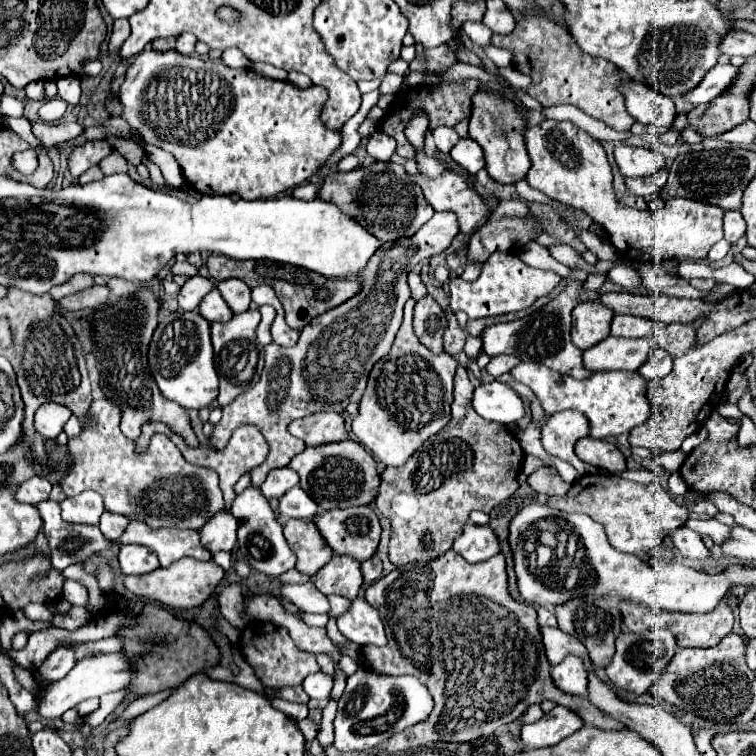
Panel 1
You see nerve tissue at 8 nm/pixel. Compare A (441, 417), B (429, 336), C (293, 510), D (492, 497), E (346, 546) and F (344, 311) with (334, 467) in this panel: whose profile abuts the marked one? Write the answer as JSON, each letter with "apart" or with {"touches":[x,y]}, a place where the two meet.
{"A":{"touches":[369,451]},"B":"apart","C":{"touches":[310,497]},"D":{"touches":[378,487]},"E":{"touches":[344,507]},"F":{"touches":[297,454]}}

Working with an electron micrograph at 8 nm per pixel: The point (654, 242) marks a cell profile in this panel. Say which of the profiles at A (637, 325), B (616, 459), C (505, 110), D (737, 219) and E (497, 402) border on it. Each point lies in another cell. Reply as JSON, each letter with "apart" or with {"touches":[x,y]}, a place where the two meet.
{"A":"apart","B":"apart","C":{"touches":[527,152]},"D":{"touches":[723,224]},"E":"apart"}

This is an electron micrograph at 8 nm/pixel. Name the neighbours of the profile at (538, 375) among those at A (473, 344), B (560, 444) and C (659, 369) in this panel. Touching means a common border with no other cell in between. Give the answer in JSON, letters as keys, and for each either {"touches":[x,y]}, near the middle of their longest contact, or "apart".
{"A":"apart","B":{"touches":[578,412]},"C":{"touches":[642,376]}}

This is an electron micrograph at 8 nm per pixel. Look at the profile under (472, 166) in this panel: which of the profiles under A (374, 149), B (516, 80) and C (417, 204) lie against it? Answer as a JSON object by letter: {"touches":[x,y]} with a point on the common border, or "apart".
{"A":"apart","B":"apart","C":"apart"}

